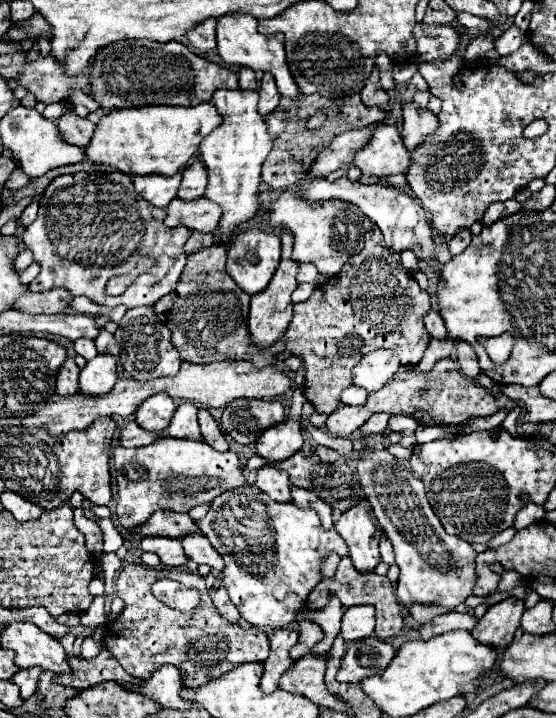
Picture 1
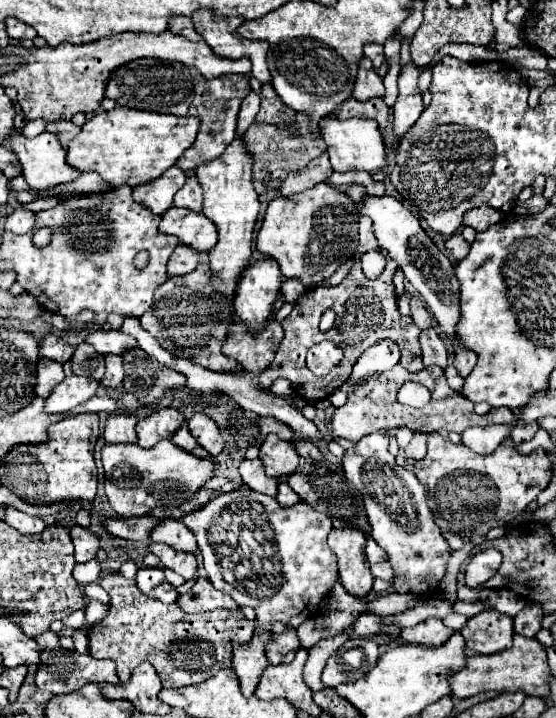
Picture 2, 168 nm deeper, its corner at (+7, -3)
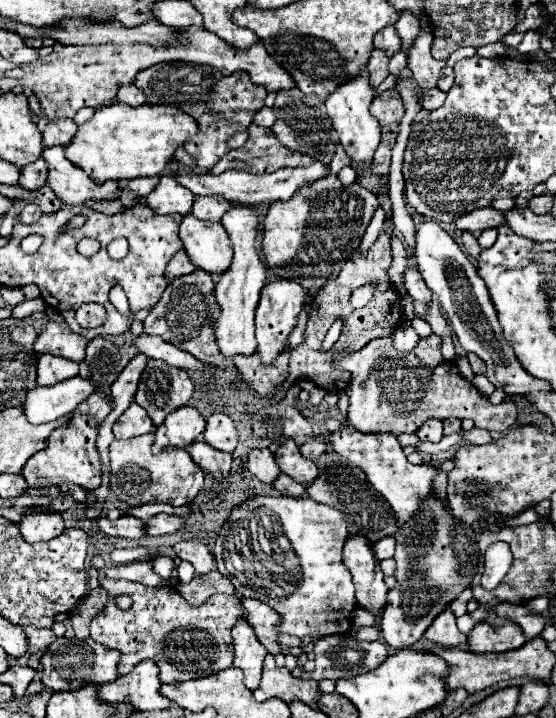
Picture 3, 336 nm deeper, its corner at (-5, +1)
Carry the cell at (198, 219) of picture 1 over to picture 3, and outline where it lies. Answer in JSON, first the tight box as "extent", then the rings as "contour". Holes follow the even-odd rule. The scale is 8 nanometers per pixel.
{"extent":[180,213,232,275],"contour":[[[188,213],[180,223],[180,241],[196,269],[220,275],[232,263],[232,245],[222,223],[200,221]]]}

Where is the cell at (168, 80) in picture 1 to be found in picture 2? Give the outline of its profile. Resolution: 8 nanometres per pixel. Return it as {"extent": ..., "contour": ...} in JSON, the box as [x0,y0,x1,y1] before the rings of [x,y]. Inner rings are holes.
{"extent":[106,59,250,171],"contour":[[[136,59],[136,63],[126,63],[124,67],[118,67],[112,71],[112,79],[108,79],[106,97],[116,101],[116,105],[132,107],[132,109],[146,109],[146,111],[158,111],[158,113],[172,113],[172,115],[196,115],[202,119],[199,132],[194,145],[178,159],[178,165],[182,171],[196,169],[198,163],[216,159],[224,153],[228,143],[236,137],[236,119],[238,119],[238,107],[248,93],[250,85],[244,75],[220,75],[214,79],[204,79],[196,69],[184,67],[184,63],[164,63],[162,59]]]}

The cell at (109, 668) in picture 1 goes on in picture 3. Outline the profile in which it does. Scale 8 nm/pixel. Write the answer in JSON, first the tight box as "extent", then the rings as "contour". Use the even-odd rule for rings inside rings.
{"extent":[40,637,120,691],"contour":[[[60,637],[40,657],[40,663],[42,663],[42,669],[44,669],[42,683],[46,687],[50,687],[52,691],[74,691],[74,689],[90,685],[90,683],[102,685],[102,683],[108,683],[108,681],[118,677],[118,673],[116,673],[118,659],[120,659],[120,651],[108,649],[100,643],[96,643],[94,639],[82,641],[82,639]]]}

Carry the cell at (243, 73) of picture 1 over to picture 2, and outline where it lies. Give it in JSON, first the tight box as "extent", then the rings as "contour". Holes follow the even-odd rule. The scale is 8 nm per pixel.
{"extent":[236,91,260,135],"contour":[[[248,91],[248,95],[242,99],[242,105],[240,105],[240,115],[238,115],[238,129],[236,133],[242,135],[250,123],[254,121],[256,113],[258,113],[258,107],[260,107],[260,95],[256,91]]]}

